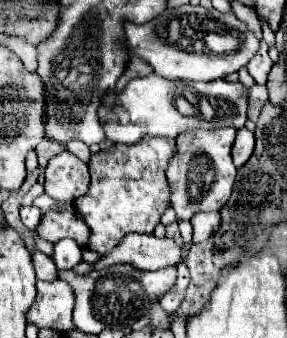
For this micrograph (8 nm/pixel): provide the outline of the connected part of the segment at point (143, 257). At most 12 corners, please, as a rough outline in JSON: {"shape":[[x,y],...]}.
{"shape":[[126,235],[94,263],[132,263],[156,271],[182,261],[182,245],[154,235]]}

